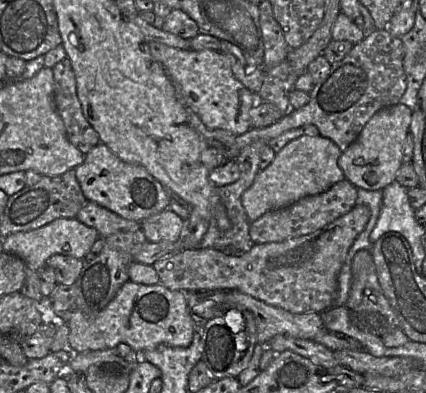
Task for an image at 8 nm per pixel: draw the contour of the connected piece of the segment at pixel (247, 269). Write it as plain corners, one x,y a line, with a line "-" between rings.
357,205
345,215
313,233
283,242
254,244
248,252
239,256
226,255
213,248
181,249
157,260
152,266
160,278
160,284
170,290
184,293
238,290
291,313
322,313
334,307
340,271
348,251
365,229
369,218
370,209
365,205

